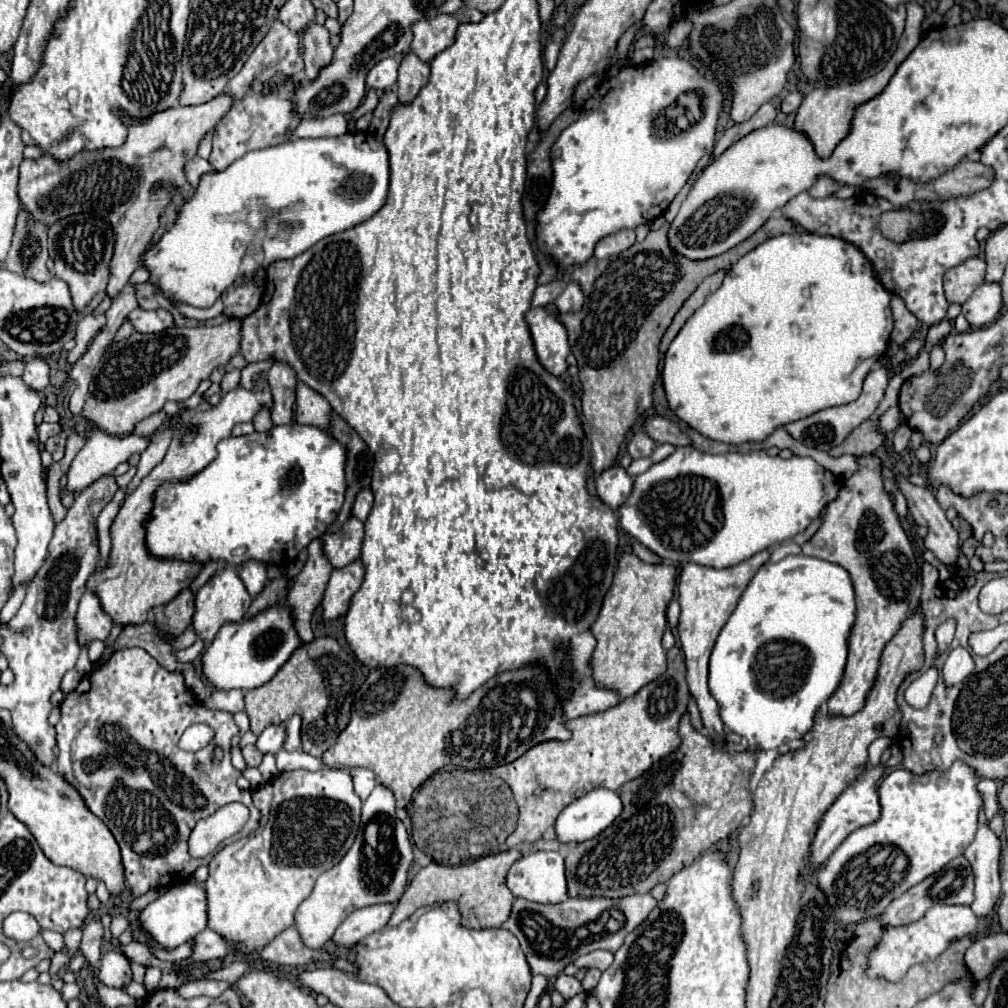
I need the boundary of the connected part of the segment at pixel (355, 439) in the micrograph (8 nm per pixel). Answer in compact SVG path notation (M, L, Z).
M330 412L330 430L332 430L332 436L336 440L340 440L342 446L348 450L346 500L344 500L344 506L342 506L336 522L330 526L330 532L336 532L352 516L352 502L356 500L356 494L364 488L370 488L374 456L368 450L366 442L356 434L356 430L350 428L346 424L346 420L342 416L338 416L336 412Z

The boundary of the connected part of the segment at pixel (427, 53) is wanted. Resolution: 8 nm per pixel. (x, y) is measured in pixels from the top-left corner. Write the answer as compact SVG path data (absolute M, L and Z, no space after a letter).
M440 14L432 20L420 20L414 24L414 40L412 40L412 52L422 60L422 62L430 62L436 54L440 54L442 50L446 50L448 46L452 46L452 42L456 40L454 34L456 34L456 28L458 28L458 20L448 16L448 14Z

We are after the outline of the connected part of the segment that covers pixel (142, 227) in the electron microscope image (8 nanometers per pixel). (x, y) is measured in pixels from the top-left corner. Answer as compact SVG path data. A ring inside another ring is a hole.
M220 94L202 106L176 106L146 120L130 120L128 140L120 148L80 152L68 162L56 162L46 154L36 162L24 160L18 182L20 202L32 218L46 226L76 212L94 212L112 224L116 248L106 294L114 298L130 280L132 272L142 266L144 250L148 250L152 234L158 228L158 216L166 212L170 202L168 184L188 186L184 176L186 160L196 156L200 138L214 128L230 108L232 98ZM156 180L162 180L164 186L158 192L150 192Z

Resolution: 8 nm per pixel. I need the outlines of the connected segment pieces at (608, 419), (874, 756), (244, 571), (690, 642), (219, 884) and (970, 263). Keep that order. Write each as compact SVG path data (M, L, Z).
M770 218L756 234L752 234L748 240L740 242L732 250L728 250L716 258L710 258L710 260L694 262L694 260L688 260L688 258L672 252L668 238L666 238L668 228L670 228L670 224L664 222L658 230L650 230L644 242L630 246L626 252L622 252L614 258L608 258L608 260L590 258L588 262L584 262L580 266L572 266L572 280L580 282L586 302L584 302L584 308L576 314L562 314L562 322L570 336L572 354L578 360L580 382L584 384L582 416L590 424L590 430L592 430L592 436L590 436L592 462L590 464L592 464L594 474L600 474L600 472L608 470L610 466L614 466L628 430L634 426L636 418L652 406L652 386L658 378L658 344L660 344L662 334L670 326L674 314L686 302L686 298L698 288L698 284L704 278L712 276L718 270L728 270L744 254L754 250L758 244L762 244L770 236L794 232L792 222L788 228L788 218Z
M878 738L878 740L874 740L874 742L870 744L870 764L880 762L882 752L884 752L886 748L890 748L892 744L894 744L892 738Z
M256 560L244 562L242 568L240 568L240 578L242 578L248 594L256 596L268 582L268 578L266 578L266 564L264 562L256 562Z
M768 550L754 554L752 558L732 566L732 568L708 568L700 564L684 564L678 580L678 600L680 600L680 618L678 618L678 636L680 636L680 646L684 652L684 662L686 662L686 682L690 688L690 694L696 698L702 724L708 730L708 736L716 748L722 748L726 742L726 732L724 724L718 716L718 704L708 692L708 660L710 652L714 648L714 642L730 618L732 610L736 608L740 594L752 580L752 574L768 560Z
M324 768L318 772L310 770L292 770L282 772L272 782L256 788L252 792L254 806L268 814L266 824L262 828L264 848L250 854L246 862L236 860L222 860L222 854L216 854L210 862L210 876L206 880L206 894L208 894L208 928L216 930L220 936L228 938L230 942L240 942L242 954L252 954L266 946L274 936L284 932L294 924L294 912L306 898L308 890L314 888L316 878L336 866L340 858L350 850L358 826L360 826L360 808L362 802L354 792L352 778L346 770L332 770Z
M970 258L964 264L944 274L944 292L950 304L964 304L976 286L984 282L986 262L982 258Z

